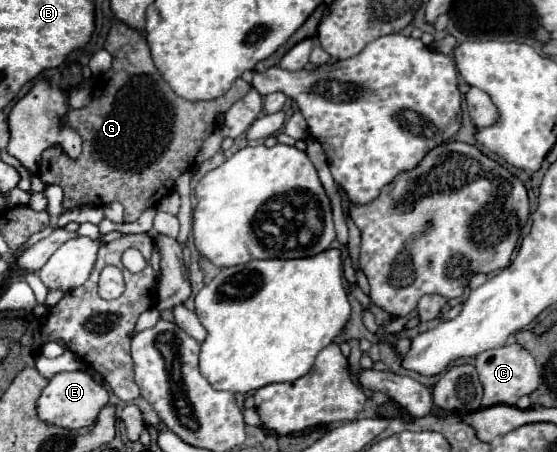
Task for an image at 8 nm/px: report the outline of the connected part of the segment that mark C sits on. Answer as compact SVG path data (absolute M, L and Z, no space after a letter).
M518 343L482 351L480 355L476 355L474 365L478 369L478 377L480 377L482 387L484 387L484 397L482 397L484 407L498 405L498 403L516 405L516 401L522 395L530 395L538 387L538 381L540 381L540 373L536 369L534 357L524 347L520 347Z

